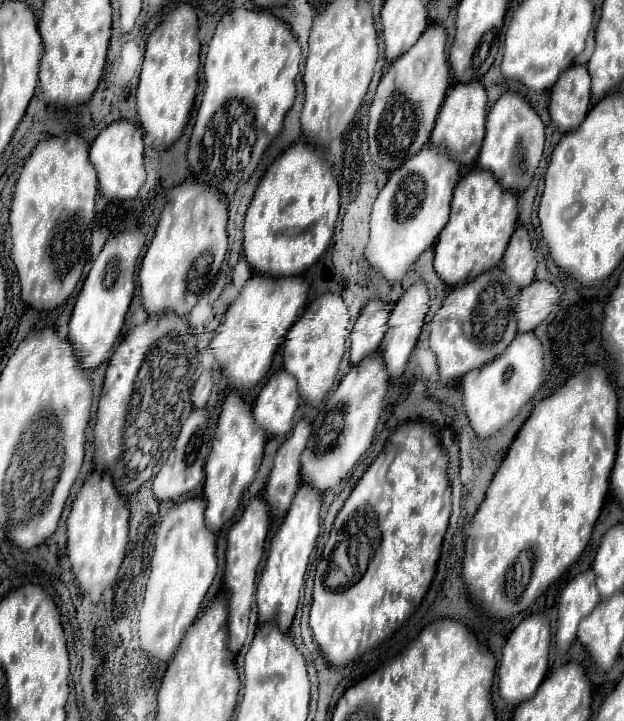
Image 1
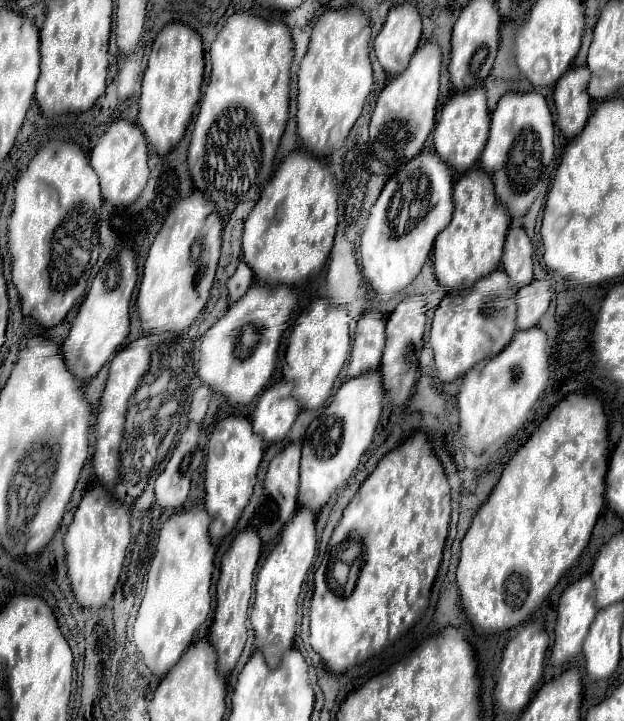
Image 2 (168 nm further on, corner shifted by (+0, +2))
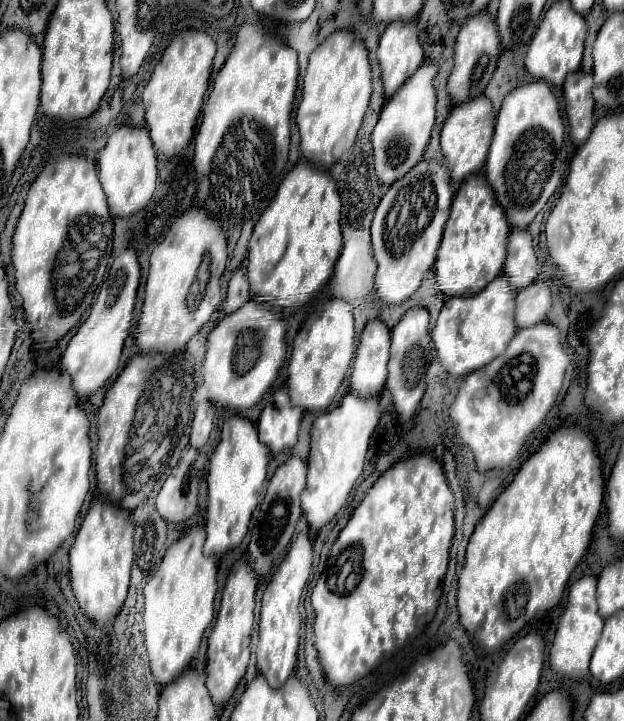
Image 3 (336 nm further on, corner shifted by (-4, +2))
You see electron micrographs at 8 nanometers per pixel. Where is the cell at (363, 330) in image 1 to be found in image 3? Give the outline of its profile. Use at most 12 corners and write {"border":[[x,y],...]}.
{"border":[[389,327],[361,333],[351,389],[379,395],[387,379]]}

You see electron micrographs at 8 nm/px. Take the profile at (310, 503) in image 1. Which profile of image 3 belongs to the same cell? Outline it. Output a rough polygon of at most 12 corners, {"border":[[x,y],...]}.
{"border":[[313,531],[299,533],[261,597],[257,669],[281,687],[297,663]]}

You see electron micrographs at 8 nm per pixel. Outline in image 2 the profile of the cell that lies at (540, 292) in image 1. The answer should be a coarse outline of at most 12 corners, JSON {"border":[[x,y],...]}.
{"border":[[547,281],[515,295],[517,329],[539,323],[551,303]]}

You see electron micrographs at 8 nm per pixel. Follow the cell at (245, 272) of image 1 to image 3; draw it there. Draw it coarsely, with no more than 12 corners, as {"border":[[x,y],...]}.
{"border":[[243,269],[228,283],[222,303],[226,314],[237,311],[251,297]]}

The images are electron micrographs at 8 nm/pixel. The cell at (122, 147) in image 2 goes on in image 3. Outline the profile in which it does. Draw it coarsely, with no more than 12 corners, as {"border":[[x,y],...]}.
{"border":[[119,127],[97,169],[113,217],[149,203],[157,157],[145,127]]}

